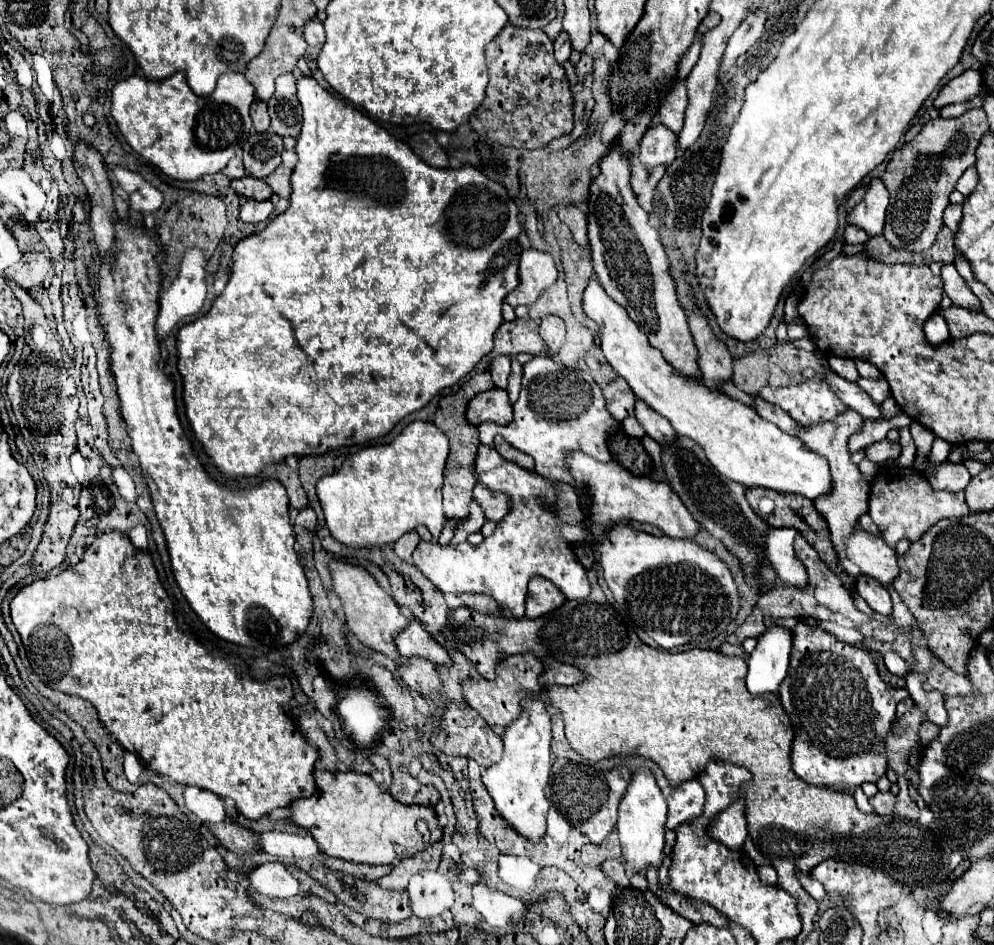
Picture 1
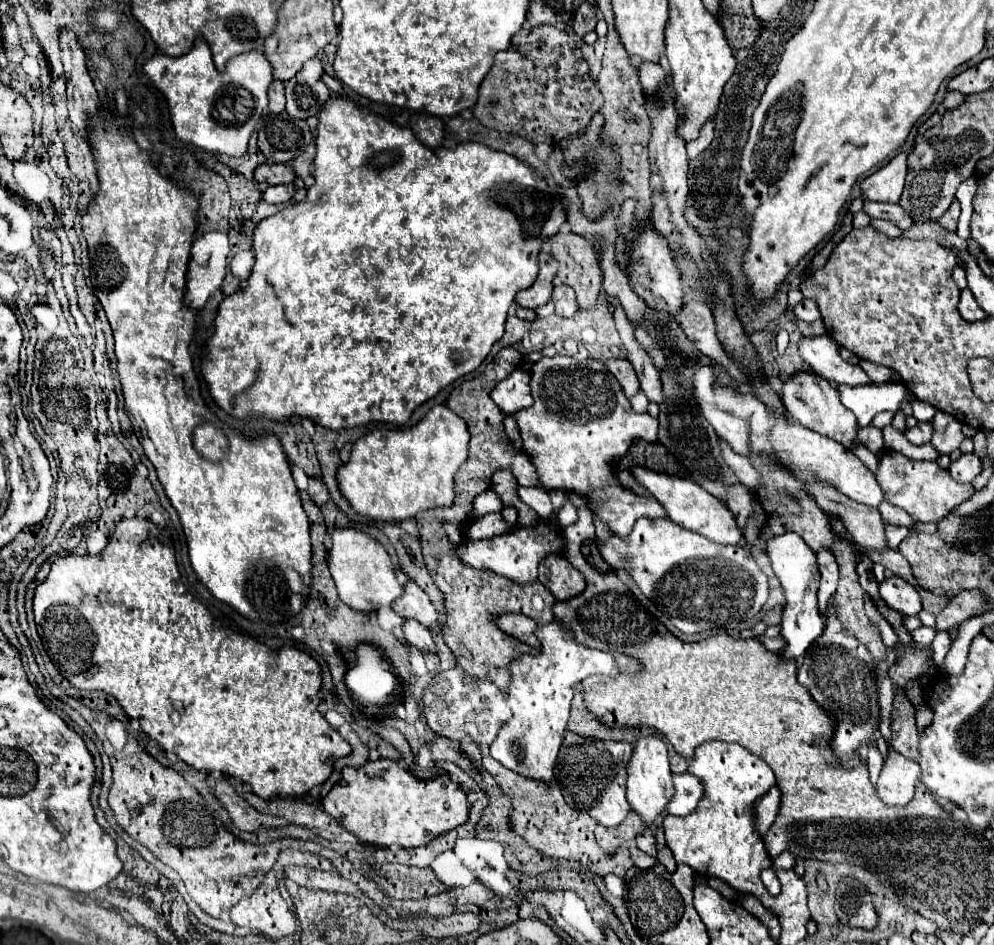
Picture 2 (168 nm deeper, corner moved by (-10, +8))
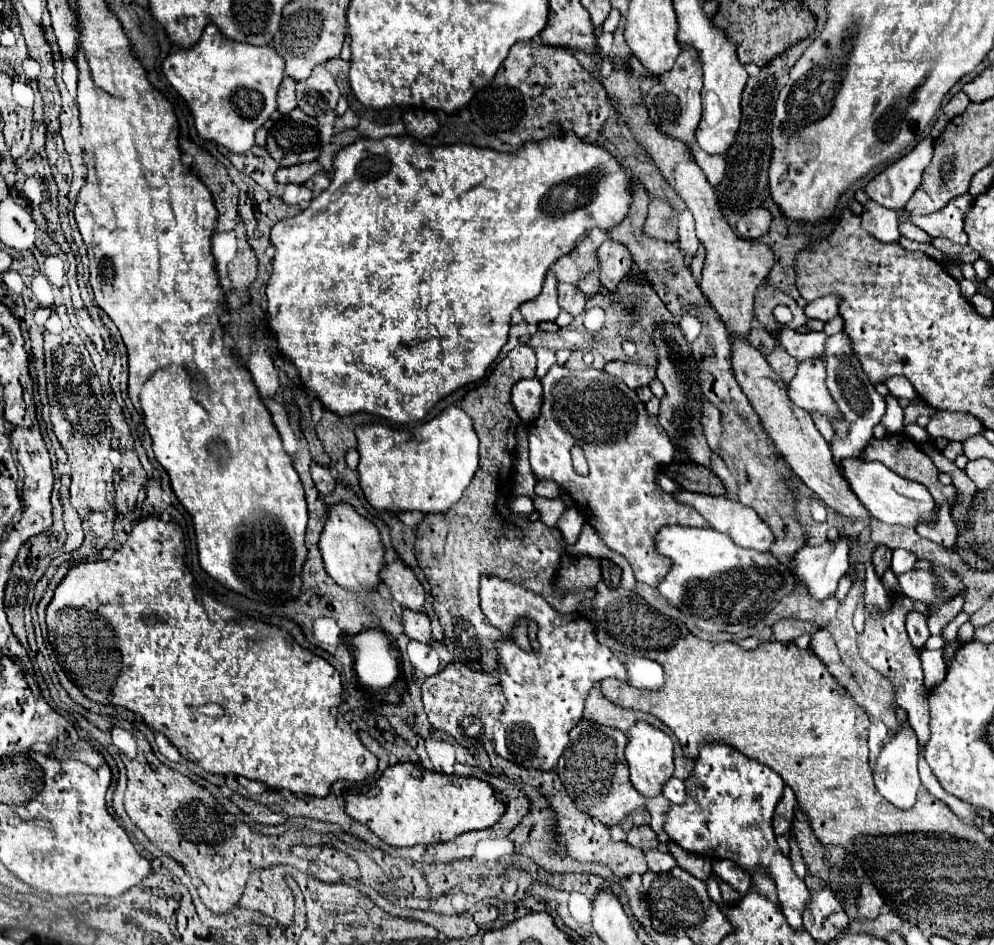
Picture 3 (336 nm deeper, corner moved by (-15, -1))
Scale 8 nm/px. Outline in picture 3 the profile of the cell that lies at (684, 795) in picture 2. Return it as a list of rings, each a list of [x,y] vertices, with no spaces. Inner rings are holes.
[[[671,778],[671,780],[667,780],[667,784],[663,786],[663,792],[661,792],[669,802],[673,802],[673,804],[683,804],[683,800],[685,800],[685,784],[683,784],[683,780],[679,780],[679,778]]]

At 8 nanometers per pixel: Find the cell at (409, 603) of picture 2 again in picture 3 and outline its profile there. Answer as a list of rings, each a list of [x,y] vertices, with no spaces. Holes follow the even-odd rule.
[[[401,558],[387,562],[379,574],[381,574],[379,576],[381,582],[387,584],[395,602],[399,602],[403,608],[411,608],[419,612],[423,610],[425,590],[417,580],[415,572]]]

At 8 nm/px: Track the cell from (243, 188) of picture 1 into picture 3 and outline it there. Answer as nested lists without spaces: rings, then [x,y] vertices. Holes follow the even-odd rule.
[[[307,162],[307,164],[295,164],[289,168],[279,168],[275,172],[275,180],[279,180],[279,184],[305,184],[307,180],[311,180],[315,174],[327,174],[323,170],[323,166],[319,162]]]

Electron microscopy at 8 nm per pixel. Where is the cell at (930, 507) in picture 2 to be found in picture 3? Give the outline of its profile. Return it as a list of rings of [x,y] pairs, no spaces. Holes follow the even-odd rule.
[[[887,434],[883,440],[875,440],[871,438],[867,448],[865,448],[865,460],[877,460],[881,464],[885,464],[887,468],[891,468],[893,472],[897,472],[899,476],[907,478],[907,480],[913,480],[913,482],[919,482],[923,486],[927,486],[927,490],[931,492],[931,496],[935,496],[935,504],[937,508],[941,504],[949,504],[949,506],[955,506],[955,486],[943,486],[937,476],[939,476],[939,470],[935,468],[935,464],[931,462],[931,458],[917,446],[917,442],[913,442],[907,434]]]

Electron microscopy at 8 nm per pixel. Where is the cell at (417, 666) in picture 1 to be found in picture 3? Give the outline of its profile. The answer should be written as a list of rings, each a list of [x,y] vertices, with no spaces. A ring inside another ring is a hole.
[[[403,608],[403,628],[409,638],[415,640],[431,640],[431,626],[425,612],[411,612],[409,608]]]

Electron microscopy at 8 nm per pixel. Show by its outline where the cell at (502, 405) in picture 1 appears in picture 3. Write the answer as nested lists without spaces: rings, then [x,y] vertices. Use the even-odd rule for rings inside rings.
[[[537,378],[519,380],[511,390],[511,400],[523,422],[535,420],[535,416],[539,416],[541,412],[541,400],[543,400],[541,382]]]

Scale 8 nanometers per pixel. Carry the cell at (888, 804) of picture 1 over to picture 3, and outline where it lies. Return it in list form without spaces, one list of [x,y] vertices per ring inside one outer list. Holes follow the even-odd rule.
[[[907,724],[903,730],[895,732],[887,744],[883,746],[881,754],[875,760],[875,786],[883,798],[887,798],[893,806],[901,810],[909,810],[915,804],[915,796],[921,788],[919,782],[919,772],[917,772],[917,736],[913,728]]]

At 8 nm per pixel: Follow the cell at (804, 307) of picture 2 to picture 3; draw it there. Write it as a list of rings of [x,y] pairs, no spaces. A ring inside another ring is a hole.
[[[825,296],[825,298],[817,298],[813,302],[809,302],[805,306],[805,314],[809,318],[819,318],[823,322],[835,318],[839,312],[839,296]]]

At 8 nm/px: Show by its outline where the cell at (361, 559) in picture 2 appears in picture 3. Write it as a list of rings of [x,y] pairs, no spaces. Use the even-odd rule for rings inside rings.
[[[337,502],[327,506],[327,520],[319,538],[319,550],[325,562],[327,574],[343,588],[375,588],[379,584],[379,570],[385,566],[385,550],[377,526],[357,514],[349,502]]]

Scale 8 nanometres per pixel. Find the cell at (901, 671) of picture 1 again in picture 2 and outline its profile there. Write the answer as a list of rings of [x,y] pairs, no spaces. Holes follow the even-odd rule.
[[[921,626],[912,631],[911,635],[916,643],[931,644],[936,636],[936,632],[929,627]]]

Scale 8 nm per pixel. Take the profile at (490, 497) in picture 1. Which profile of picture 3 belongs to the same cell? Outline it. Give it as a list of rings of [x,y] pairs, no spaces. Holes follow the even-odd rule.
[[[539,480],[535,484],[535,494],[543,498],[557,498],[561,496],[561,488],[553,480]]]

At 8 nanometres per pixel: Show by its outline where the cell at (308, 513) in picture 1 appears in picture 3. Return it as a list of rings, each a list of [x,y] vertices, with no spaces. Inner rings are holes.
[[[313,462],[311,464],[311,476],[313,476],[313,482],[321,494],[325,494],[325,496],[331,494],[331,490],[335,488],[335,476],[333,476],[331,468]]]

